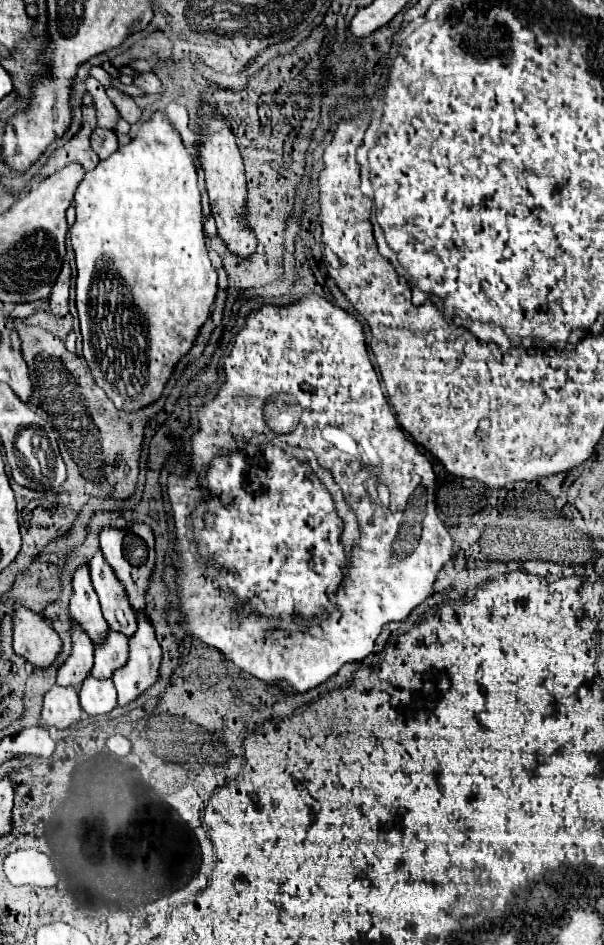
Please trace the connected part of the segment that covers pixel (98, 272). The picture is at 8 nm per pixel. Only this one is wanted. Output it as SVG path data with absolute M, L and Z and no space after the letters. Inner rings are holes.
M152 114L152 118L140 126L136 138L128 146L120 146L110 158L100 160L100 164L86 172L86 178L76 190L74 196L76 204L76 224L70 228L70 242L74 248L76 258L76 310L80 318L80 332L82 332L82 344L84 344L84 358L90 366L90 372L94 376L94 382L108 394L108 398L114 402L118 410L124 412L138 412L146 408L148 404L156 402L162 396L162 390L172 376L174 366L178 360L190 352L200 328L210 316L210 306L216 298L216 280L218 274L210 264L208 248L204 242L204 220L202 220L202 206L200 206L200 188L198 188L198 176L196 168L192 164L192 158L182 144L180 136L172 128L172 124L162 114ZM130 306L140 312L140 316L130 316Z

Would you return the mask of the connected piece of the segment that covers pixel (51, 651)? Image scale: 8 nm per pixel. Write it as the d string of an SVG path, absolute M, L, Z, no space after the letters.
M20 606L14 616L14 652L30 662L34 668L48 668L62 650L62 640L46 620Z

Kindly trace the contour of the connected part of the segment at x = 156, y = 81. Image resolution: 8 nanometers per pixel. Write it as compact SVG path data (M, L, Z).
M138 74L134 78L134 84L142 90L146 90L148 94L160 94L164 88L162 88L162 82L156 74Z

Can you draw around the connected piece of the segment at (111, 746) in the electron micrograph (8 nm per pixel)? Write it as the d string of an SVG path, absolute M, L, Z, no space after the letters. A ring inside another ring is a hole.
M120 734L110 736L108 742L106 742L106 746L108 746L108 750L110 750L112 754L116 754L116 756L128 756L130 750L132 750L130 740L128 740L126 736L120 736Z

